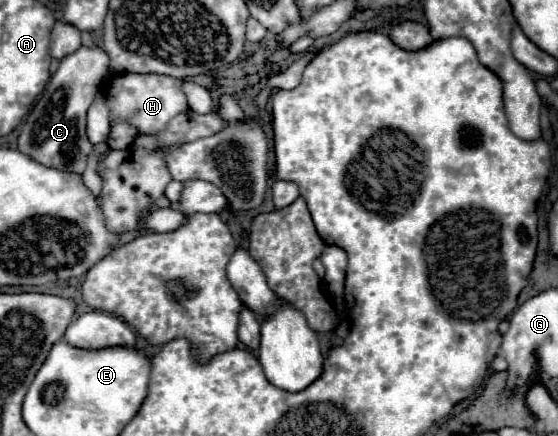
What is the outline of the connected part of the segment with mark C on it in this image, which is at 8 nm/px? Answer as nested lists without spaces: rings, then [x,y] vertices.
[[[81,45],[77,51],[61,59],[57,71],[51,75],[43,95],[31,109],[23,123],[17,149],[31,155],[35,161],[47,167],[59,167],[73,173],[83,173],[87,165],[87,155],[91,153],[91,143],[85,133],[87,109],[95,99],[103,73],[109,71],[107,53],[101,47]]]

